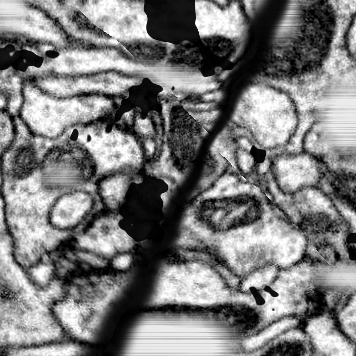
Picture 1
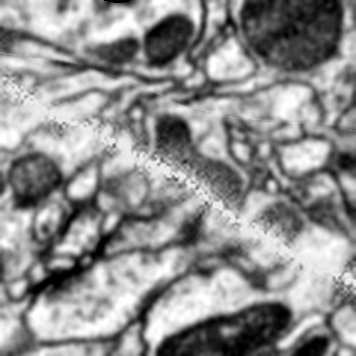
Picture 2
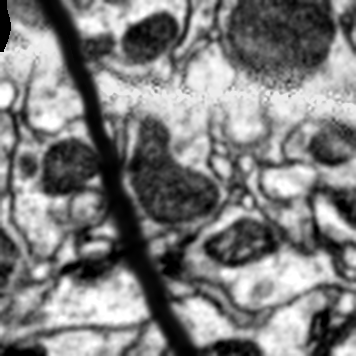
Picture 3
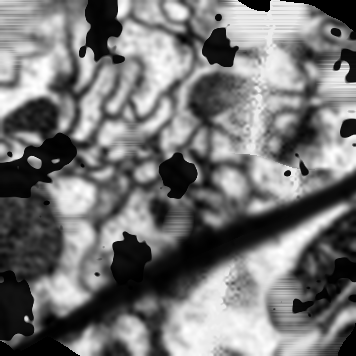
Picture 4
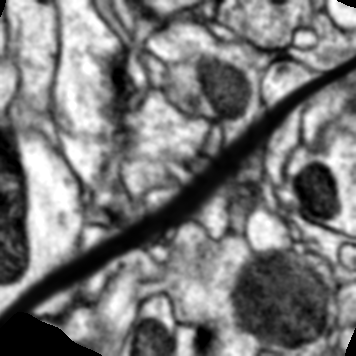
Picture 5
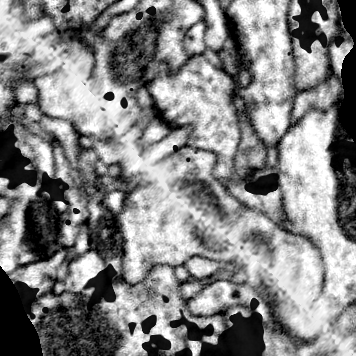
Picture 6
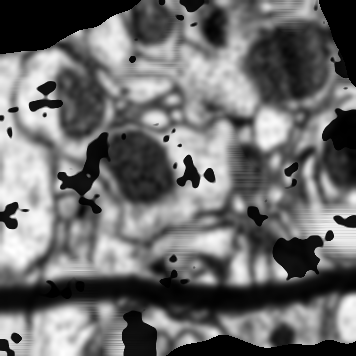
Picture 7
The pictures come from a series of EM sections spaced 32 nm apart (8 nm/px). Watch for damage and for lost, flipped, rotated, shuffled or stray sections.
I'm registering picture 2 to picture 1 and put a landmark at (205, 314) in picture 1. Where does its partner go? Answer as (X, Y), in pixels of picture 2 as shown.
(237, 321)

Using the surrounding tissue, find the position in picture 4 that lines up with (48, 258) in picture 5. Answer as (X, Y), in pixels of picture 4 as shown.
(252, 269)

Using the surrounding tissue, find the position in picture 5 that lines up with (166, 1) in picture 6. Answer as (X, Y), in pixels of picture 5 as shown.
(185, 34)

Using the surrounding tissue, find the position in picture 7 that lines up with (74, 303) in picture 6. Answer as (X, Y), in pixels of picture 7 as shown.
(286, 102)

